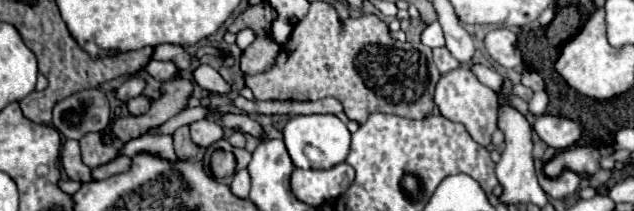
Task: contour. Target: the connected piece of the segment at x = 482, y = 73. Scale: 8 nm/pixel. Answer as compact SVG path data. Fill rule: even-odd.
M481 64L471 66L471 70L473 70L473 74L475 74L483 84L487 84L491 90L501 90L501 88L503 88L503 76L499 76L495 70L485 68L485 66L481 66Z

